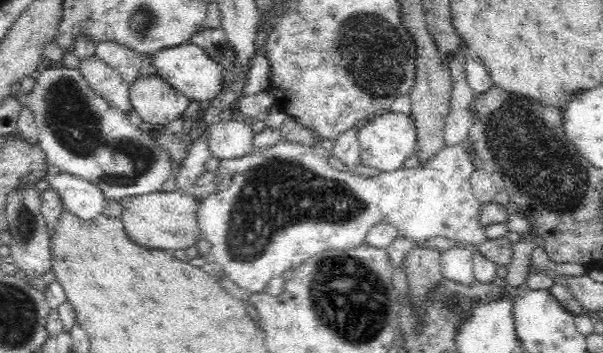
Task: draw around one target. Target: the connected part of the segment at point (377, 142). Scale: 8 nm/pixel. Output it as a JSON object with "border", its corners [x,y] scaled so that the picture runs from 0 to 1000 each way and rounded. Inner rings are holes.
{"border":[[[642,314],[595,357],[592,388],[597,405],[595,462],[647,487],[668,473],[670,456],[688,436],[692,363],[682,329]]]}

